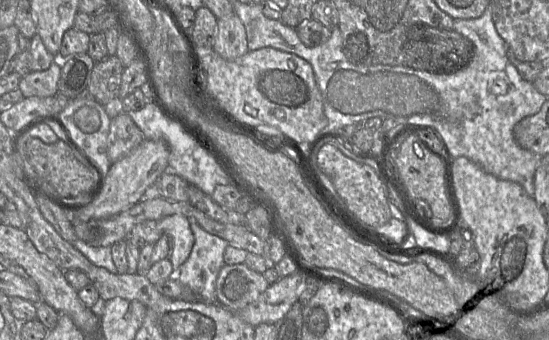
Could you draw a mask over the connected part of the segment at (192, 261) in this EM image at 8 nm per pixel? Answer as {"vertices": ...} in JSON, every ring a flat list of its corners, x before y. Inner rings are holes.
{"vertices":[[194,218,188,220,195,241,188,259,180,267,178,280,201,301,219,304,216,279,225,265,223,256,229,243,205,231]]}

